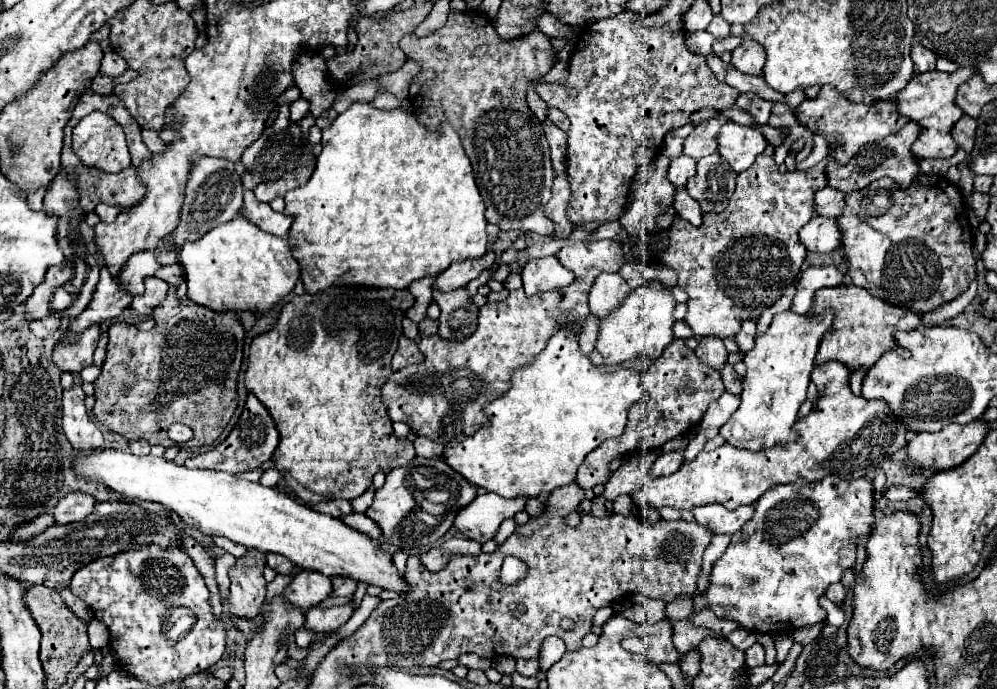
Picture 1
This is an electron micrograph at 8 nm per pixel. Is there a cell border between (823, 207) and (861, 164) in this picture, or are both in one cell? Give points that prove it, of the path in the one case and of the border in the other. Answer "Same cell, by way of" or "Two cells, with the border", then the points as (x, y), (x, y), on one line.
Two cells, with the border (828, 185), (830, 185), (831, 188), (835, 188), (835, 190), (844, 192), (846, 195)

